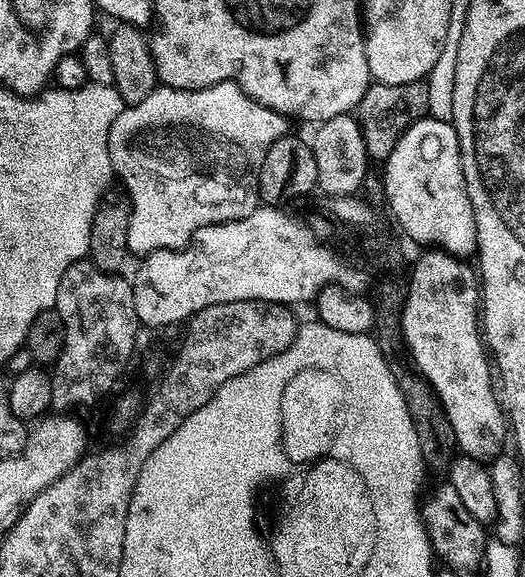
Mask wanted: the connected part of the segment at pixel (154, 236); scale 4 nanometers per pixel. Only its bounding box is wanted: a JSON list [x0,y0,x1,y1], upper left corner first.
[109,80,288,255]

